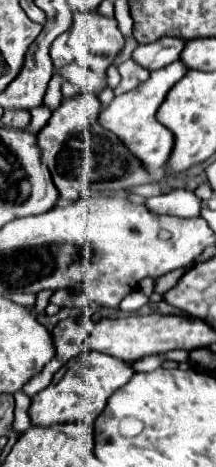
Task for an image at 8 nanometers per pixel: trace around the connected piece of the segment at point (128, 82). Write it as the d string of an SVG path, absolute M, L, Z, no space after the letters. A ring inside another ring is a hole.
M131 59L125 61L125 63L121 63L117 69L121 73L121 83L119 83L119 87L113 90L115 96L121 95L125 91L129 91L129 89L135 89L139 83L143 83L143 81L149 79L149 71L145 71L143 67L139 67L137 63L133 63Z

